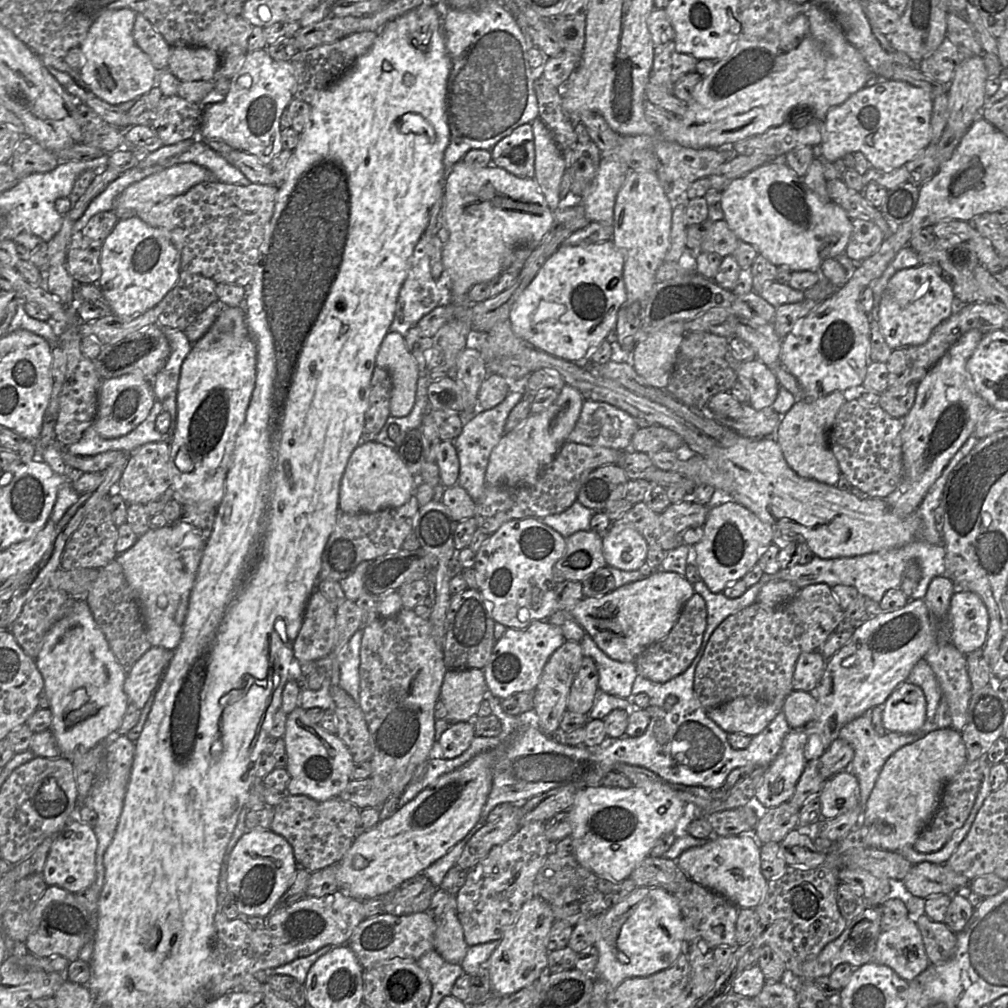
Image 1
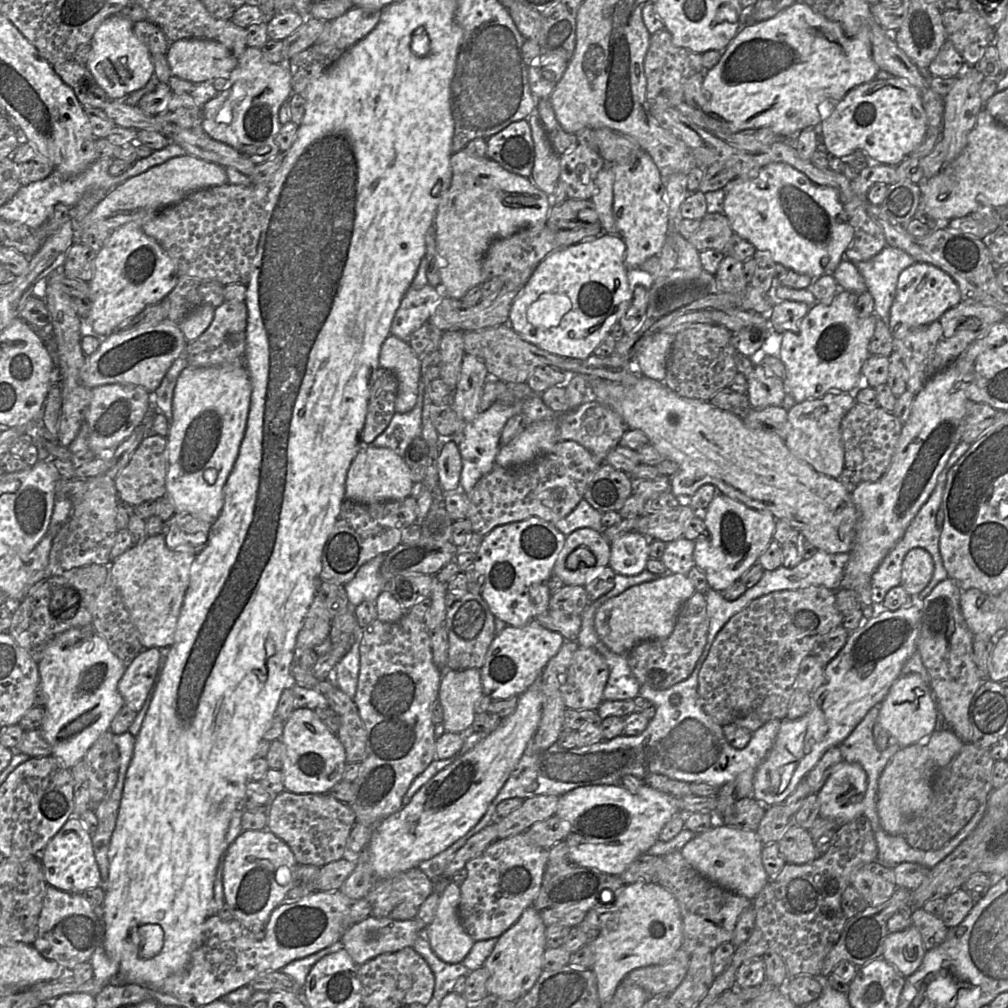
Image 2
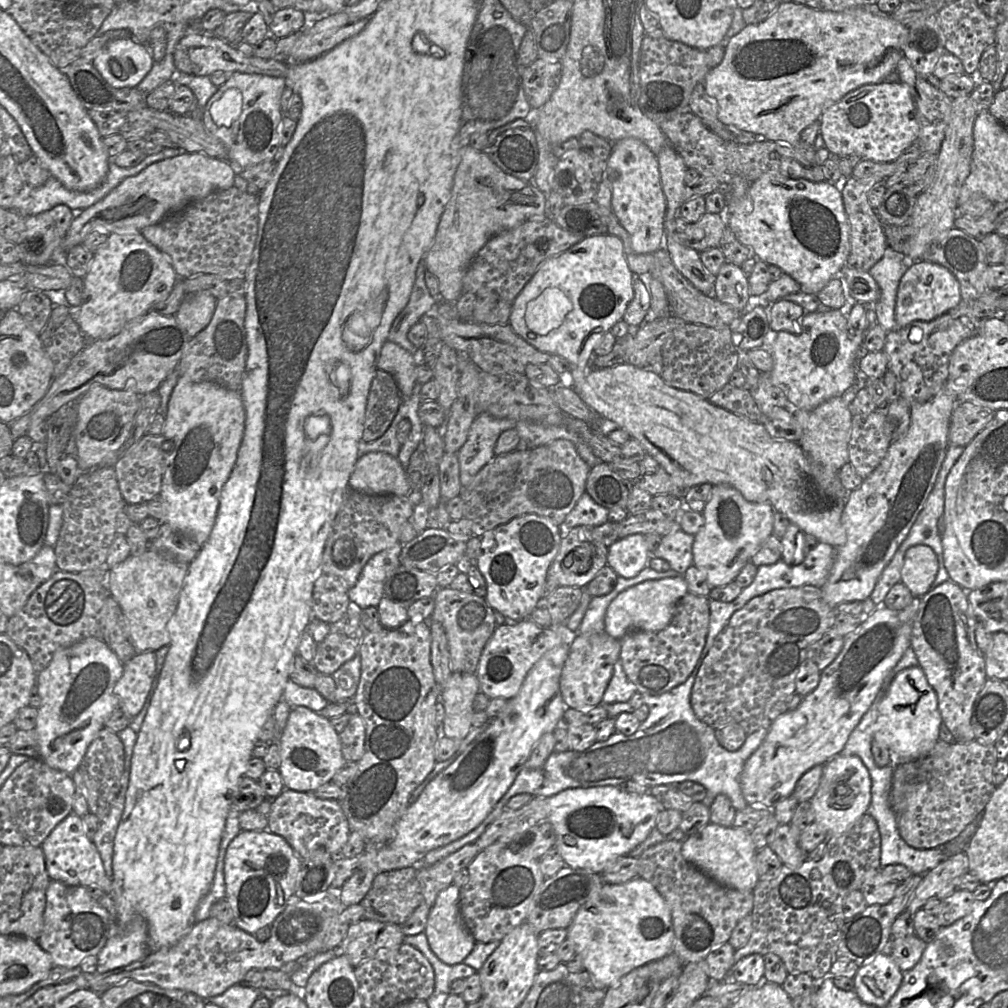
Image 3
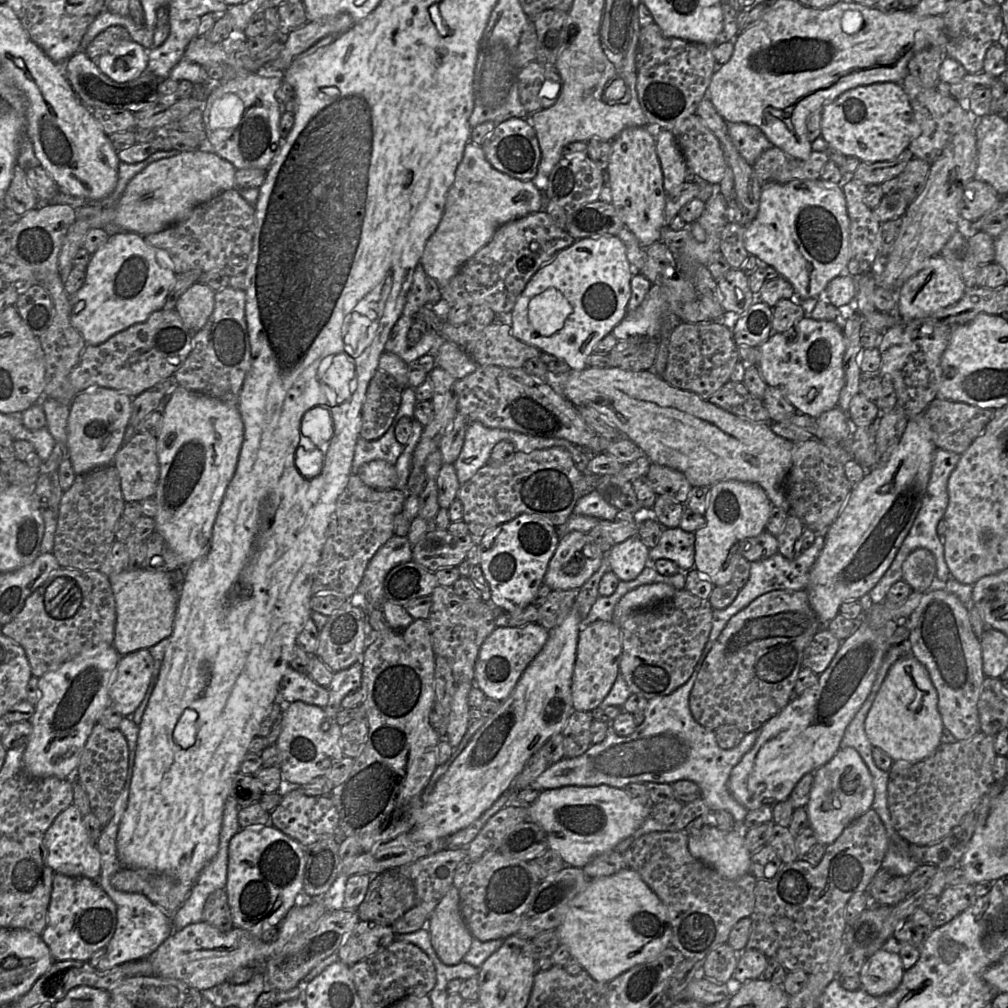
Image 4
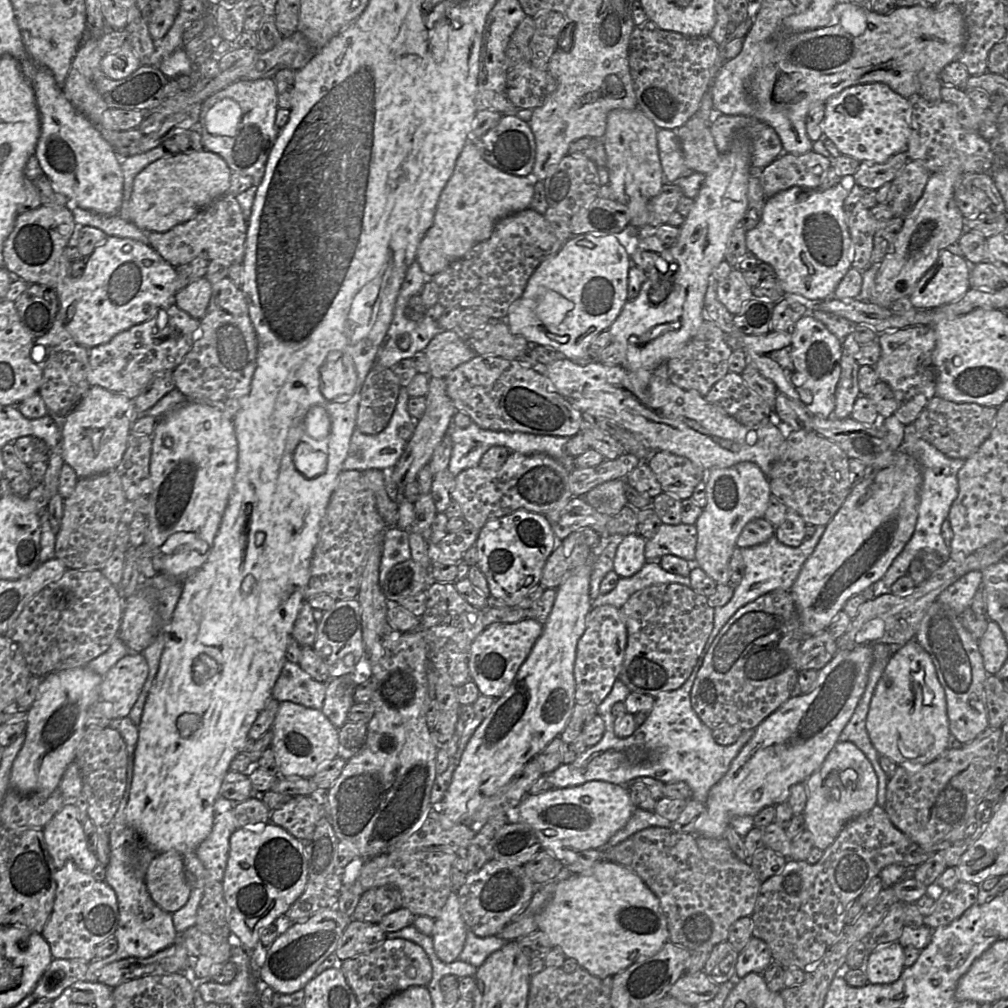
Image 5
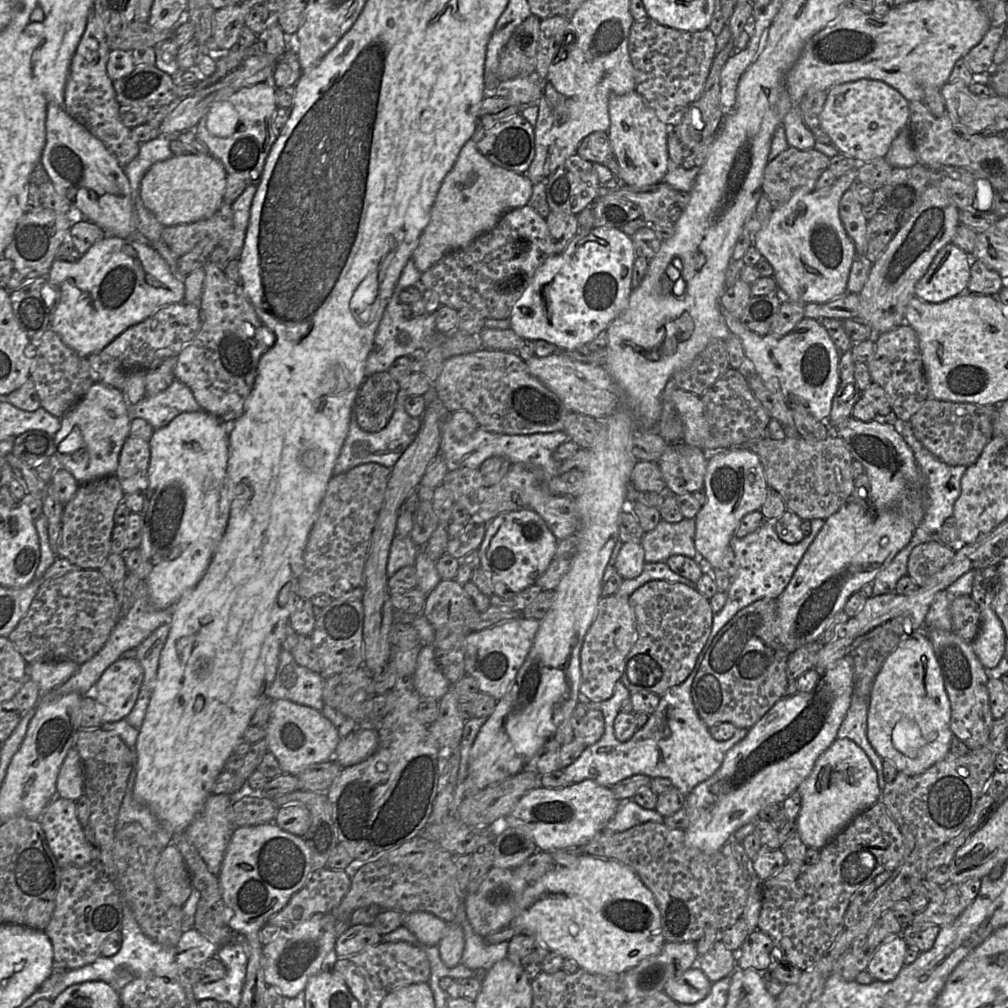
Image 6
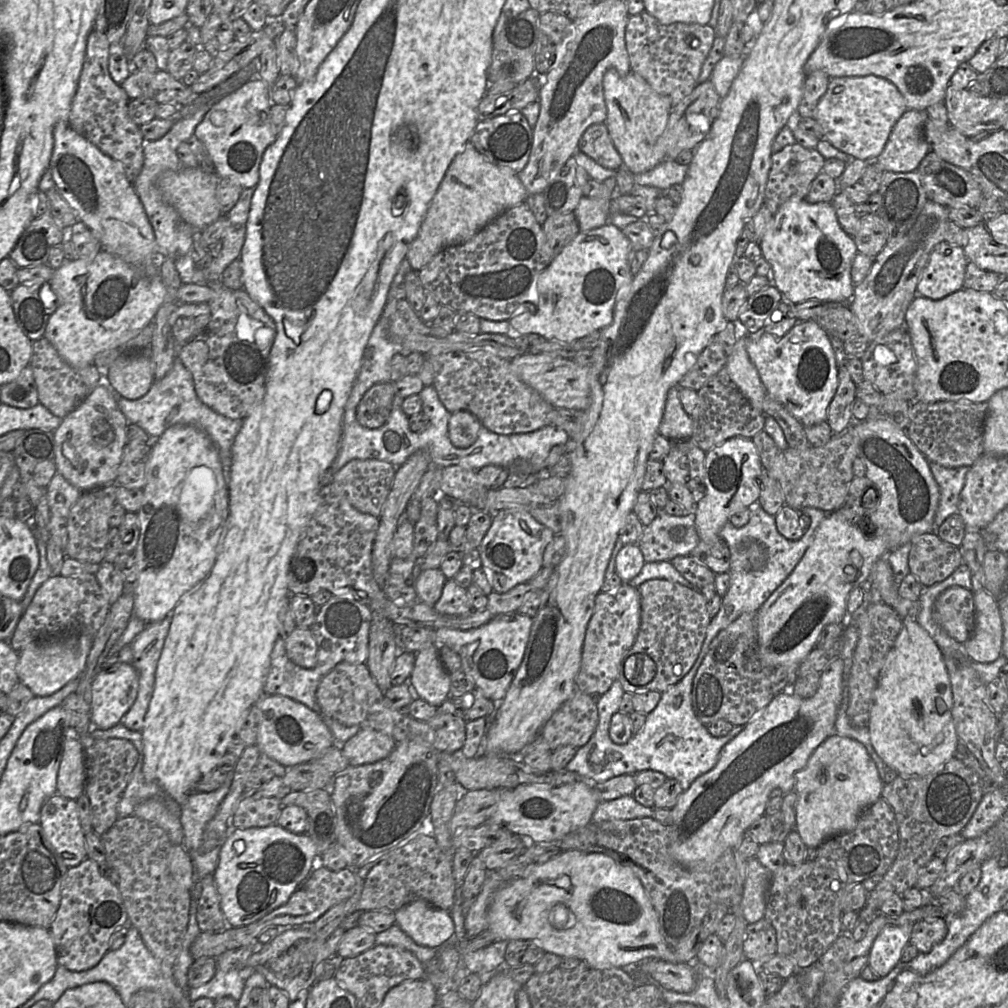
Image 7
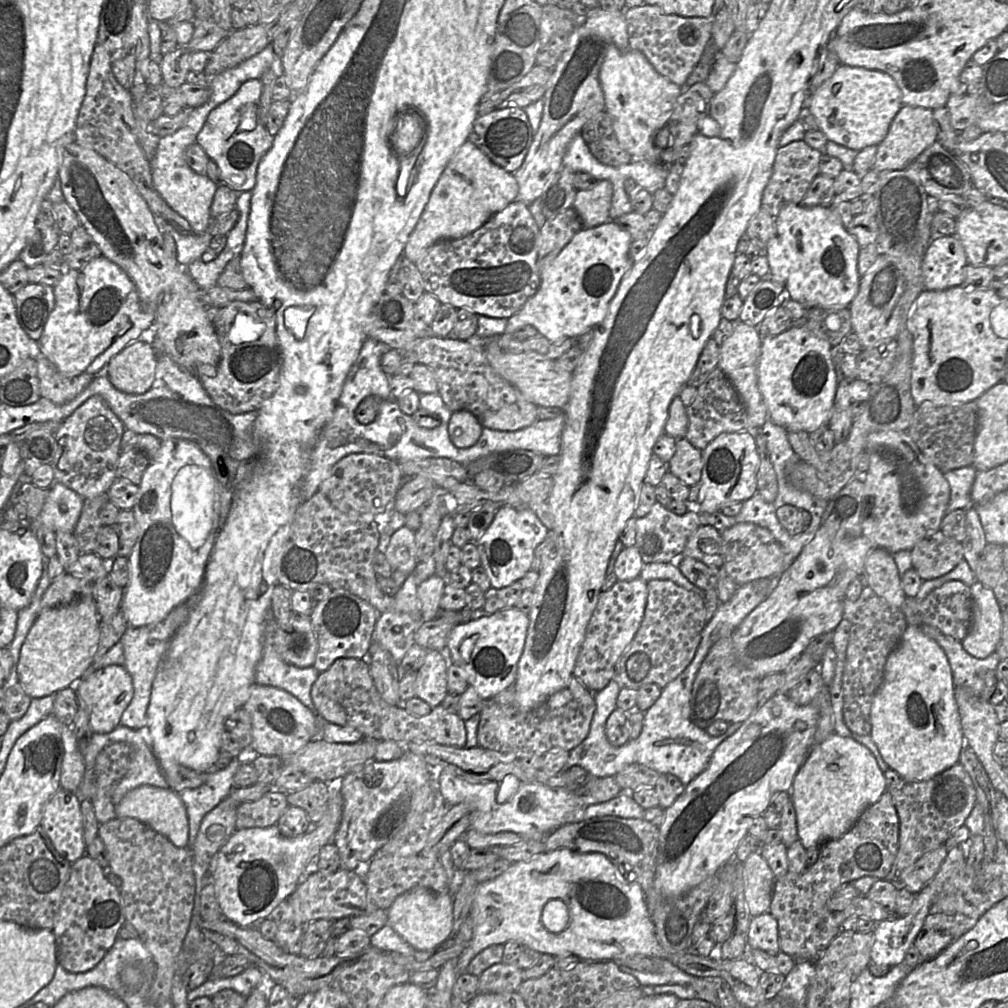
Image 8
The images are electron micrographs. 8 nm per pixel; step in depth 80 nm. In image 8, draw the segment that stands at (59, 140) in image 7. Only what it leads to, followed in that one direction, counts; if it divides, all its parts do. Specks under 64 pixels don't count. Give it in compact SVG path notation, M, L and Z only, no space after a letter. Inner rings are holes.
M73 142L62 152L58 178L65 201L98 245L102 255L123 269L133 281L143 310L155 313L155 338L152 345L156 346L160 353L169 355L178 365L191 371L198 365L217 364L221 354L220 344L214 324L208 319L201 301L202 290L189 276L185 267L177 262L176 256L166 254L163 234L155 223L154 215L129 176L95 151ZM164 292L169 293L167 303L161 303L161 295Z

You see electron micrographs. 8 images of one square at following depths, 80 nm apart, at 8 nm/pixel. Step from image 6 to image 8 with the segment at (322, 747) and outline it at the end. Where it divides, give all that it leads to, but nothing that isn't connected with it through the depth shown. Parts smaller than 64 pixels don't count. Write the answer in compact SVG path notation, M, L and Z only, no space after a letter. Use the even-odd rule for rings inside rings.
M254 683L242 708L249 713L252 719L250 747L260 755L291 755L313 739L321 738L318 715L282 689Z

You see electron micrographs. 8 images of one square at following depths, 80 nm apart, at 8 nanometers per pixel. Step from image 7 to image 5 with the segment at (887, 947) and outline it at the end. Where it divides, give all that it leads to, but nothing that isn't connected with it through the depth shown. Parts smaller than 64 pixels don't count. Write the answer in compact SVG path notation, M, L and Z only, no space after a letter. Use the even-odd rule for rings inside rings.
M898 941L873 950L864 965L869 983L891 984L896 982L905 968L904 960L904 947Z

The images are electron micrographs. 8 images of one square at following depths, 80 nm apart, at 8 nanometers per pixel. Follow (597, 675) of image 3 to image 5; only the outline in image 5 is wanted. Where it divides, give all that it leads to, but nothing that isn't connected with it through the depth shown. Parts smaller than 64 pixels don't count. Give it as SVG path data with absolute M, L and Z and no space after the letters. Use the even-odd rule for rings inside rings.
M611 605L593 607L578 641L574 663L576 703L592 702L599 706L611 692L622 669L627 646L627 628L621 609Z

